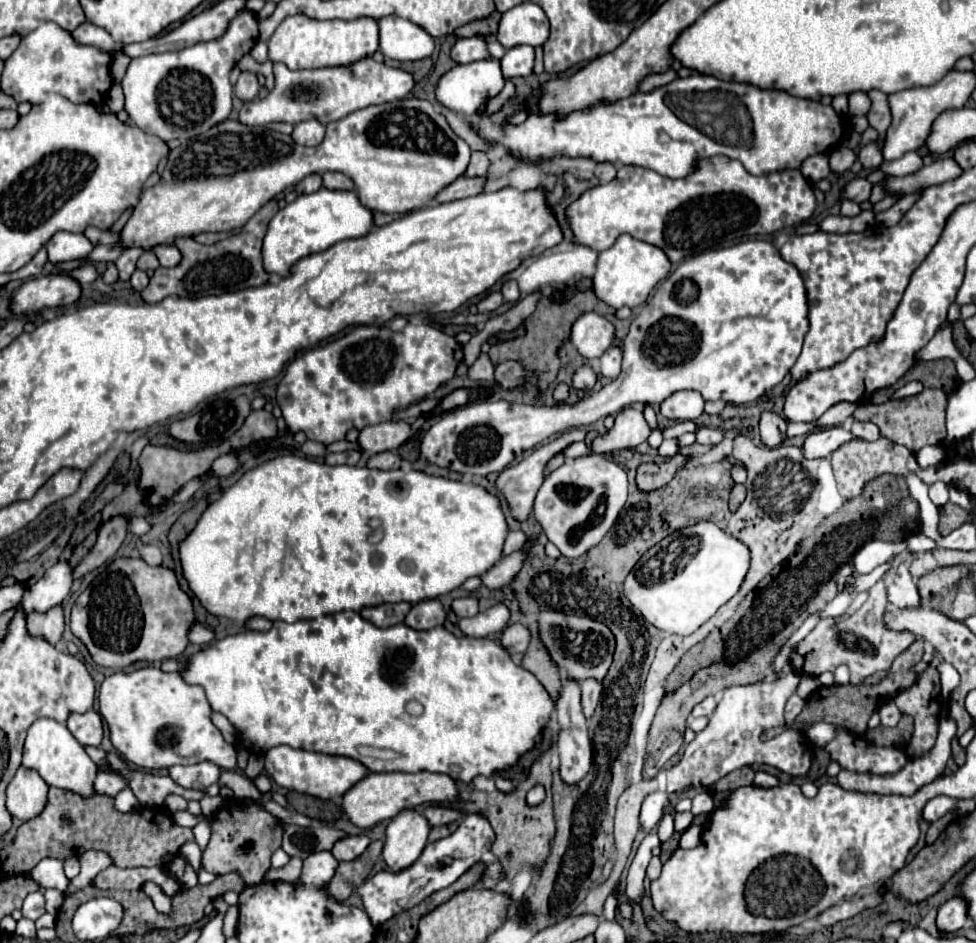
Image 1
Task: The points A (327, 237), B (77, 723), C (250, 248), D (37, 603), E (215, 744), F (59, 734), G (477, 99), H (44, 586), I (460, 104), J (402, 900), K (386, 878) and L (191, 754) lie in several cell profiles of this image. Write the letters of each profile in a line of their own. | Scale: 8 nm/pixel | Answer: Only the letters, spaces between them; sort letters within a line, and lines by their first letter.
A
B
C
D H
E L
F
G I
J K

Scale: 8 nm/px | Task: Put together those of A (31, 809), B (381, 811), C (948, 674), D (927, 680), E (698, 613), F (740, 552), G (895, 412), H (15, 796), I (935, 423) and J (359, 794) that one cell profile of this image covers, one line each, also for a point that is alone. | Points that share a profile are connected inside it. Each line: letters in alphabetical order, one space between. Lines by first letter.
A H
B J
C
D
E F
G I

